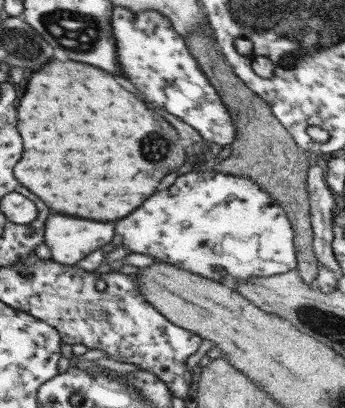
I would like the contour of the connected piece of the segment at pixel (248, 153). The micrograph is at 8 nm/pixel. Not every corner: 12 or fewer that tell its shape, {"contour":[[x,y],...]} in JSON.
{"contour":[[213,35],[184,43],[236,131],[207,169],[246,176],[279,203],[294,269],[319,264],[306,189],[311,162],[234,75]]}

